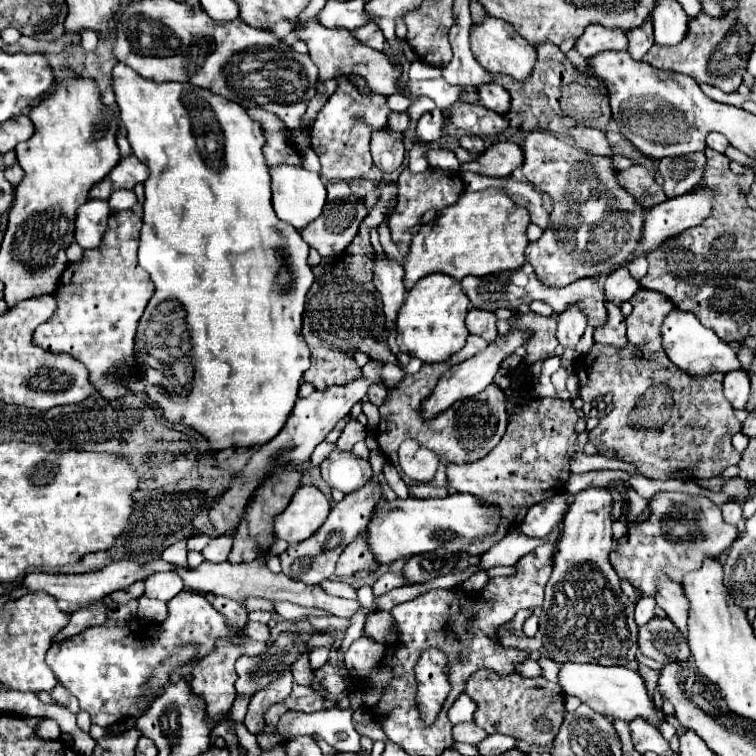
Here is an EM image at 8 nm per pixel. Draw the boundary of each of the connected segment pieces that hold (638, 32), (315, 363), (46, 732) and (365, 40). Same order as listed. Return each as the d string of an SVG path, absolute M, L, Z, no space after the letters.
M646 18L646 22L634 30L628 30L628 52L634 60L642 60L646 56L646 52L652 48L654 44L654 36L652 36L652 20Z
M394 182L384 186L380 202L376 202L368 216L362 220L358 236L344 250L342 258L336 260L332 274L314 282L306 296L302 330L312 352L312 366L304 372L304 380L310 382L316 390L326 390L332 384L348 384L360 378L362 370L354 362L356 352L366 352L374 360L396 362L388 344L376 340L376 336L384 330L384 312L378 290L374 288L374 266L370 264L370 256L374 254L370 232L376 230L384 220L390 200L394 200L396 192L398 188Z
M44 718L36 726L36 734L42 736L44 740L57 740L60 738L60 728L55 720Z
M366 24L362 26L362 28L356 28L354 32L354 38L358 38L358 42L360 44L366 44L366 46L370 46L370 48L374 48L374 50L384 50L384 36L382 36L382 32L380 32L380 28L376 26L376 24Z

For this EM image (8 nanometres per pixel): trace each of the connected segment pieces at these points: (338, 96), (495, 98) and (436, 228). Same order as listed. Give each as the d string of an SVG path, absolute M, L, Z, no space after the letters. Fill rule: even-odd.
M346 76L338 78L336 92L328 98L328 102L320 108L312 128L312 148L318 154L322 162L322 176L326 180L340 180L348 182L354 178L364 176L372 168L372 156L370 156L370 136L374 130L386 126L386 118L390 114L390 108L386 106L386 96L368 94L362 96L356 86L348 82ZM354 118L364 118L366 124L354 122Z
M496 82L478 86L478 102L498 114L506 114L510 108L510 94Z
M496 188L480 192L464 190L456 204L438 212L438 216L422 224L410 244L410 254L404 262L404 286L414 286L422 276L444 272L456 280L464 276L486 276L504 270L514 270L524 264L524 248L528 244L526 226L530 212L516 206L514 200Z

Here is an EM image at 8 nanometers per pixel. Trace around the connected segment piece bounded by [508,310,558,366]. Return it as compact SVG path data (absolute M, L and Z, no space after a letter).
M530 310L526 314L514 312L508 322L510 322L510 330L530 328L530 332L534 332L534 336L530 336L530 340L526 340L524 344L526 356L522 358L522 366L532 366L538 360L546 360L554 356L554 348L558 346L556 318L540 316Z

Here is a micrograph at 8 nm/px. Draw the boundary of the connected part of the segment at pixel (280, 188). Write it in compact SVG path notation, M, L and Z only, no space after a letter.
M294 166L270 168L270 174L272 174L272 204L280 220L292 224L296 230L302 230L310 222L314 222L316 216L320 216L326 204L326 186L322 184L320 174L308 172L304 168L294 168Z

